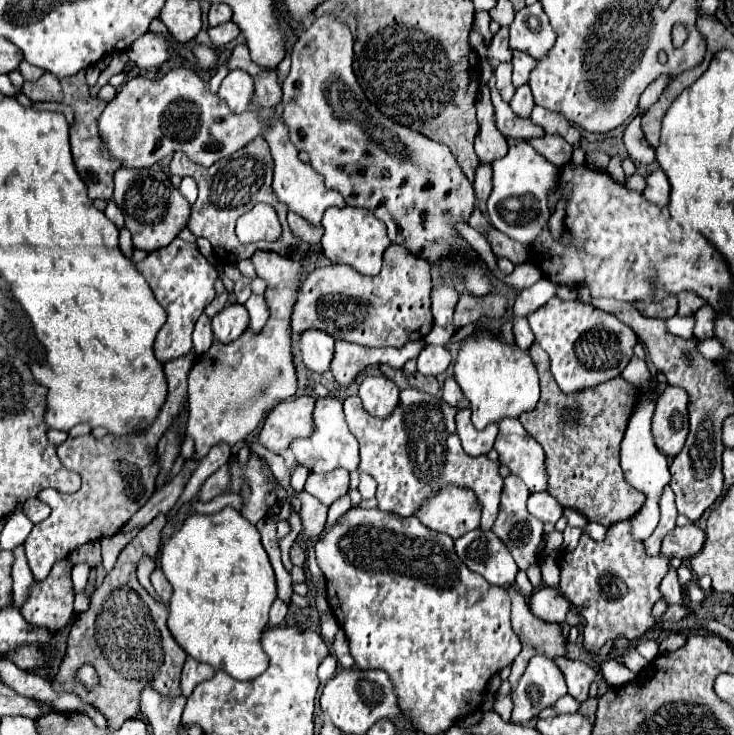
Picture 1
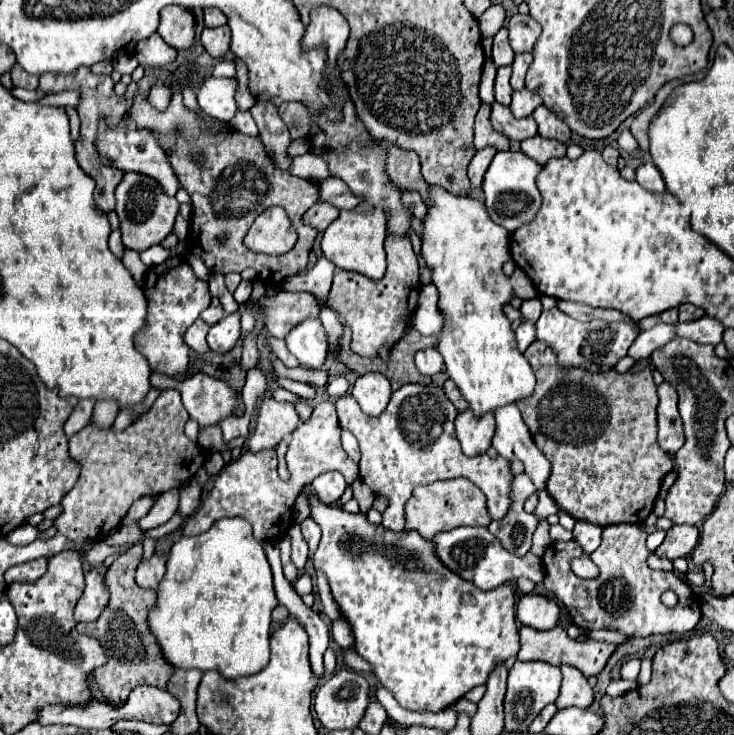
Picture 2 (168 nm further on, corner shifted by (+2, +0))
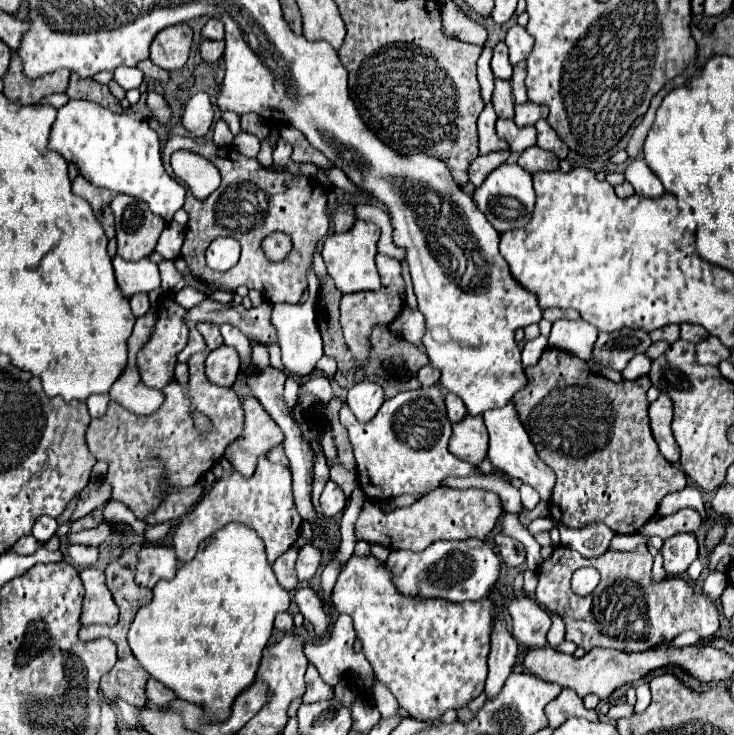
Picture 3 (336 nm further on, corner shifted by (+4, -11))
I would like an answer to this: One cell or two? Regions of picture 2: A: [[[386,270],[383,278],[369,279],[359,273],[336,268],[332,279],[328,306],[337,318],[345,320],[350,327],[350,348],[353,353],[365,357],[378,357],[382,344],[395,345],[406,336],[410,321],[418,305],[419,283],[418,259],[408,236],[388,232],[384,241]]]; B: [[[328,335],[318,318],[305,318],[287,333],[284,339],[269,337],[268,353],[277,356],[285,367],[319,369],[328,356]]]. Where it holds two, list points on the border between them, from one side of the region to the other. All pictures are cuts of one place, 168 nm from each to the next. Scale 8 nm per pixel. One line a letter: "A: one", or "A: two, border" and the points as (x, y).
A: one
B: two, border (284, 339), (286, 348), (300, 365)

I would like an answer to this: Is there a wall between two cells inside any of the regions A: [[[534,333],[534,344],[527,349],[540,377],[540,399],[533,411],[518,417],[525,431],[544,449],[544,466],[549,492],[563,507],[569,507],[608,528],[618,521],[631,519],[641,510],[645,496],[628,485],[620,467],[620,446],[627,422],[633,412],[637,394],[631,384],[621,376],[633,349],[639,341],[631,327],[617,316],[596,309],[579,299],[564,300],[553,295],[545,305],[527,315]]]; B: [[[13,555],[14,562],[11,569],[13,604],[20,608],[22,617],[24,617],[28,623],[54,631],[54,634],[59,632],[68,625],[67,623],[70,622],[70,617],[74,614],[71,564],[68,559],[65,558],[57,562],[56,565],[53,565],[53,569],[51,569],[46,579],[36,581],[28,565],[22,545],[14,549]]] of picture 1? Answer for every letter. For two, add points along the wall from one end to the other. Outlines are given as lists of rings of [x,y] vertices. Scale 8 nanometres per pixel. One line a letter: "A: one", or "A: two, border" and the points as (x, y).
A: two, border (534, 344), (546, 352), (556, 385), (566, 394), (619, 376)
B: two, border (36, 581), (30, 587), (29, 596), (19, 607)

